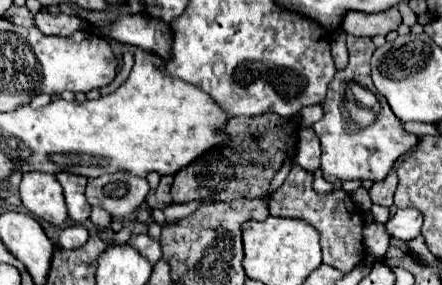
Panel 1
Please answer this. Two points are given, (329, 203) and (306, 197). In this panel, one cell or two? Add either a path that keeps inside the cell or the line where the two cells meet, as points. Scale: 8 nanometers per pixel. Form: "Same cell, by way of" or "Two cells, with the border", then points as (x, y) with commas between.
Same cell, by way of (318, 199)

